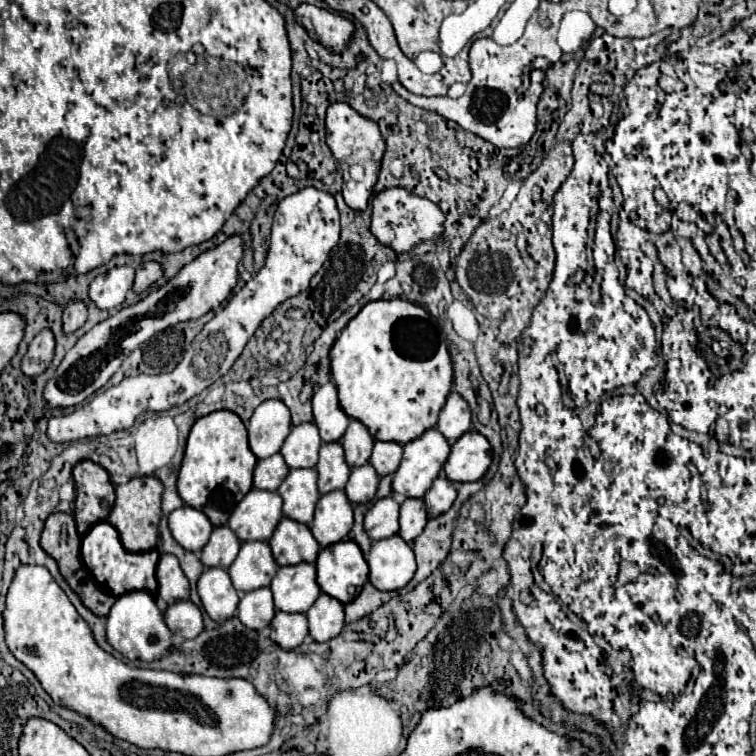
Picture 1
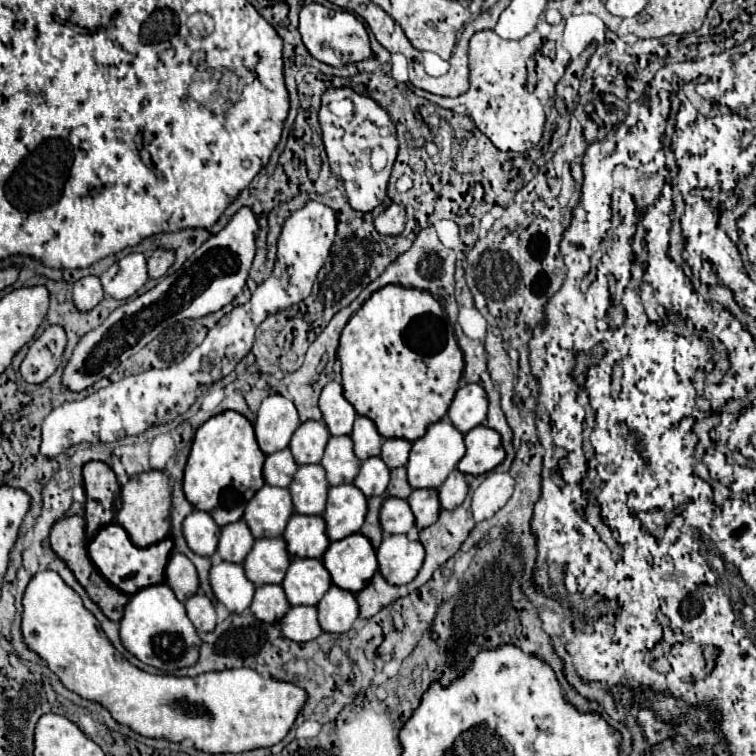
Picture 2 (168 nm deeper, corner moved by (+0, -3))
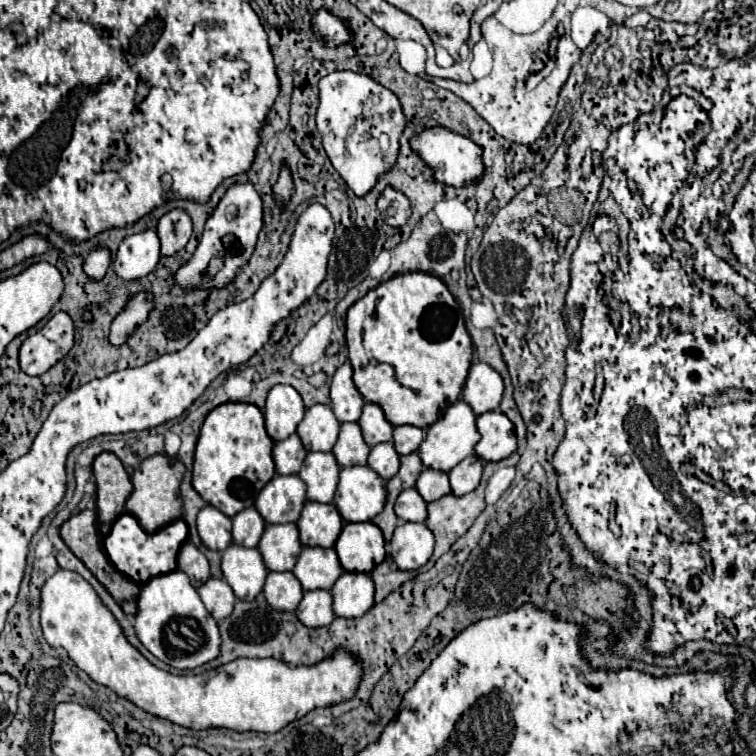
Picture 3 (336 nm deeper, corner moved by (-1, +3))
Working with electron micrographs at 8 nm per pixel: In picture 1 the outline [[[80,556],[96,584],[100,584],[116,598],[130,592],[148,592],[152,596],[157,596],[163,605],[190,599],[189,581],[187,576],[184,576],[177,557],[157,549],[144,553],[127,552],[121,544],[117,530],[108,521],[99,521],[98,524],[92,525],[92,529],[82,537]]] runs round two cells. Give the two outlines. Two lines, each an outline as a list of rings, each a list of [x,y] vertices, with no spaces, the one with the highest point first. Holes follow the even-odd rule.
[[[99,521],[98,524],[92,525],[92,529],[82,537],[80,556],[96,584],[100,584],[111,596],[119,598],[130,592],[148,592],[156,596],[158,584],[155,570],[160,551],[152,549],[144,553],[127,552],[121,544],[117,530],[108,521]]]
[[[160,552],[155,576],[158,584],[156,596],[163,605],[190,599],[189,581],[184,576],[177,557]]]

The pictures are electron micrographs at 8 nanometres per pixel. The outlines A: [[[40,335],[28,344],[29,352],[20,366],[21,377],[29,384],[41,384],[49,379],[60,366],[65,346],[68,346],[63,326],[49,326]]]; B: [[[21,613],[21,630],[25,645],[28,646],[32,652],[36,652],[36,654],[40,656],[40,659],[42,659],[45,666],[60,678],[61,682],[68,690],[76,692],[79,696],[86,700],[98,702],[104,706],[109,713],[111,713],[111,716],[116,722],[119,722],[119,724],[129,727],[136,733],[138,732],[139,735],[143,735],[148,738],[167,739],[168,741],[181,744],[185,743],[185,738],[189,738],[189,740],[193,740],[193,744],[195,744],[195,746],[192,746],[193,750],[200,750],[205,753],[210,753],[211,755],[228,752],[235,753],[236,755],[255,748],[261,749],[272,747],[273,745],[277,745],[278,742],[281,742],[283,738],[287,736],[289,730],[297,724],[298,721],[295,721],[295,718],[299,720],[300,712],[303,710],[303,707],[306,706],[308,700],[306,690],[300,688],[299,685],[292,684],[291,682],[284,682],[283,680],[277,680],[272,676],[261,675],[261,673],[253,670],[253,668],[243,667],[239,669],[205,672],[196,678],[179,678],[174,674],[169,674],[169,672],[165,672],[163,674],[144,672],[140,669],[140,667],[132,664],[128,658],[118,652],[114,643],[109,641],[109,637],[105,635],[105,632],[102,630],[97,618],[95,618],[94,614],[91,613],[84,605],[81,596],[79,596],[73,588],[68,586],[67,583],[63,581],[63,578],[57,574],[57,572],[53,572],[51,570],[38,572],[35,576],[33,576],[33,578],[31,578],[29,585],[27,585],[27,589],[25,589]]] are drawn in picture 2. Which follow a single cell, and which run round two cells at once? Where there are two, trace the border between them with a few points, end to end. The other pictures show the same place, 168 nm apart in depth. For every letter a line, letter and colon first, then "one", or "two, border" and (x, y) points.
A: one
B: one

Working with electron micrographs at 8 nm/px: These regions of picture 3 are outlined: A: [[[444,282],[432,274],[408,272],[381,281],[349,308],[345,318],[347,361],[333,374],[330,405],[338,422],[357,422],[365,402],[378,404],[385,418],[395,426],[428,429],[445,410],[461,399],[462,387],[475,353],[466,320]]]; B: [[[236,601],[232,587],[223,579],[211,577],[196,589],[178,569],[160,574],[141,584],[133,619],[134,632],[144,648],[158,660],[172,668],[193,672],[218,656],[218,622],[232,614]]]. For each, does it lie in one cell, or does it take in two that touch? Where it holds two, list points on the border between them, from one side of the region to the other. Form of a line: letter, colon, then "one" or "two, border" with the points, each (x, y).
A: two, border (348, 360), (351, 366), (353, 384), (365, 401)
B: two, border (197, 589), (199, 599), (205, 609), (217, 622)

